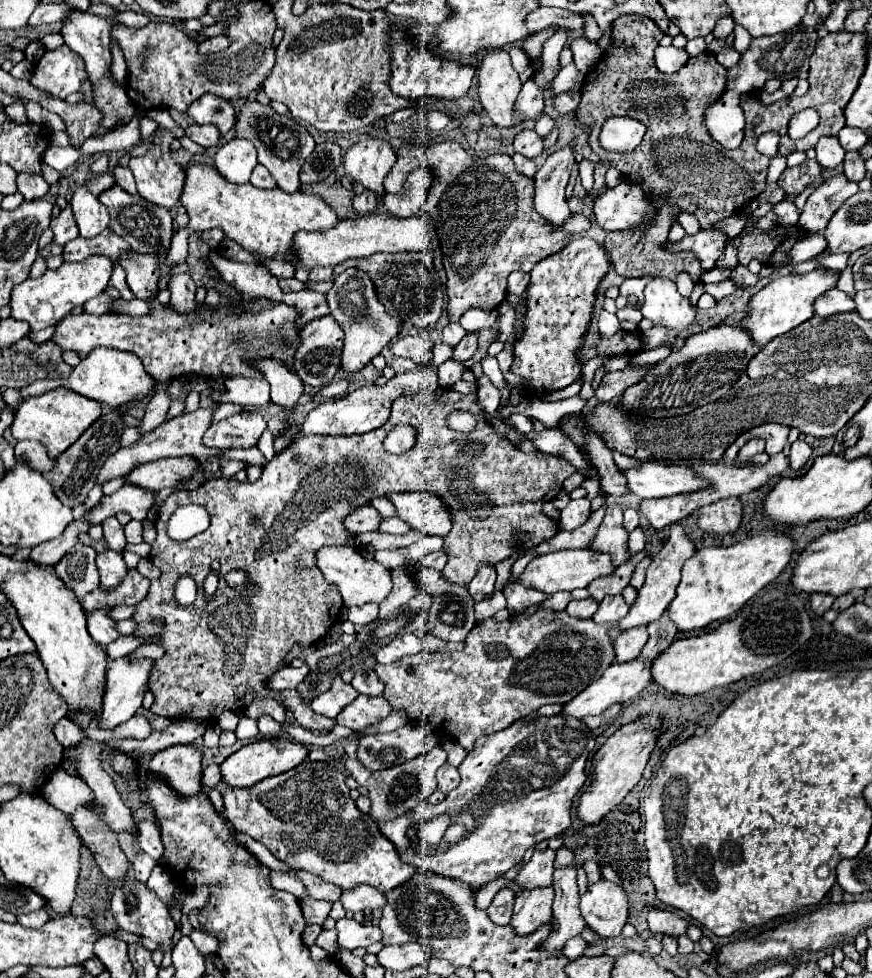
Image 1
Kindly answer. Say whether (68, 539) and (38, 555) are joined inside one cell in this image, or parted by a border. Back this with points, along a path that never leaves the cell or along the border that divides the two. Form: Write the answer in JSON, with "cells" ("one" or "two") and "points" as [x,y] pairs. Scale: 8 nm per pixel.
{"cells":"one","points":[[43,559]]}

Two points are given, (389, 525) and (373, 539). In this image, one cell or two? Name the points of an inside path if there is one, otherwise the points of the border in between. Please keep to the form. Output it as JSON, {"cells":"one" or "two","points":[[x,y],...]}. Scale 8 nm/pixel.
{"cells":"two","points":[[379,530],[380,532],[390,533],[391,535],[399,536],[406,535],[407,533],[409,533],[409,531],[412,531],[412,529]]}

